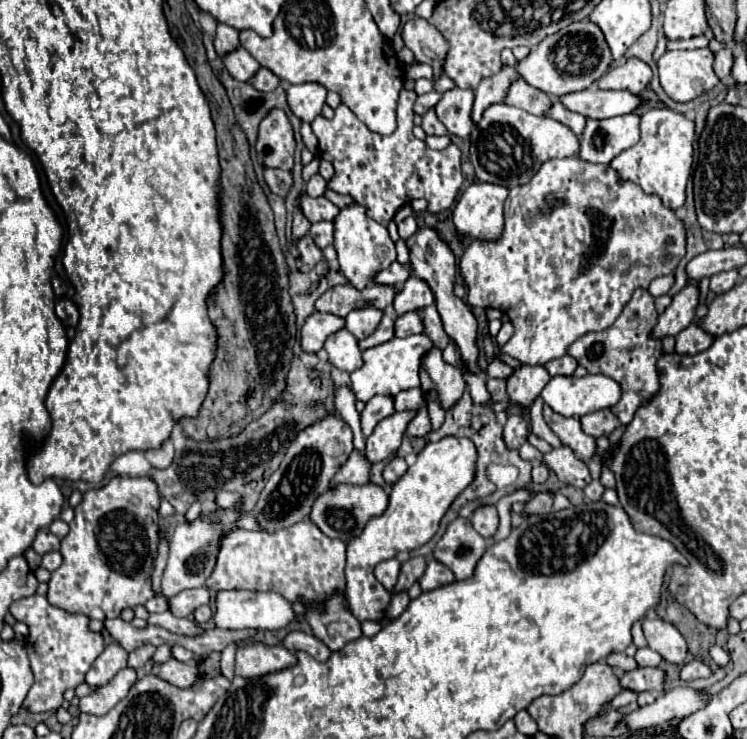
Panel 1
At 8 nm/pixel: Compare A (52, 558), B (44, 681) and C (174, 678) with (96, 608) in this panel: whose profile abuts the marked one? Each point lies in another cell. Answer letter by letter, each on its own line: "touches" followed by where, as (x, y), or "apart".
A: touches (60, 563)
B: touches (66, 610)
C: apart

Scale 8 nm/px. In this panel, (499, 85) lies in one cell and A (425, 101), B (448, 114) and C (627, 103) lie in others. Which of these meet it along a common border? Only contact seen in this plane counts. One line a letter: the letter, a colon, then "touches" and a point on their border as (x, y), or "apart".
A: apart
B: touches (472, 107)
C: apart

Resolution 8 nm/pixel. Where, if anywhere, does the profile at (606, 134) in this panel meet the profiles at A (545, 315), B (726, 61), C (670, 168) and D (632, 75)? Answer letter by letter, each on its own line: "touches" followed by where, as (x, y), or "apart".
A: touches (590, 161)
B: apart
C: touches (633, 144)
D: apart

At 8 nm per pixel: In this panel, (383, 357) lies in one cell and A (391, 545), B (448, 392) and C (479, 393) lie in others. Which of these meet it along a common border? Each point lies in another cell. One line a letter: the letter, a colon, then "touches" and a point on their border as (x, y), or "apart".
A: apart
B: touches (420, 364)
C: apart

